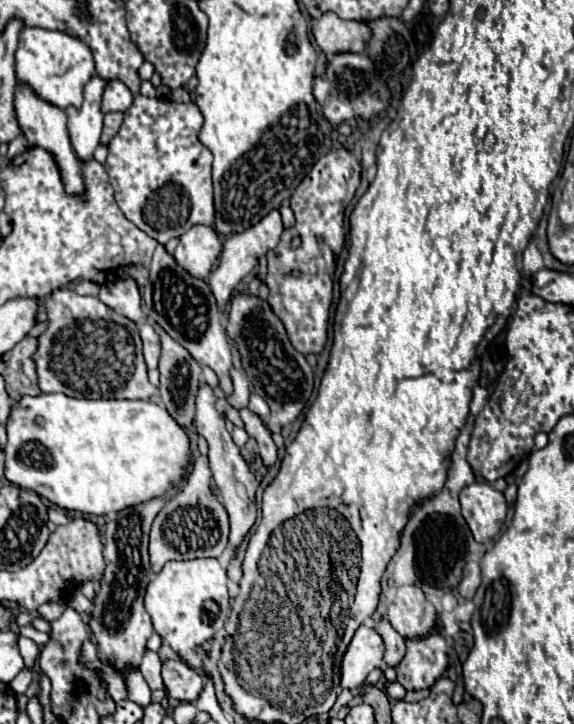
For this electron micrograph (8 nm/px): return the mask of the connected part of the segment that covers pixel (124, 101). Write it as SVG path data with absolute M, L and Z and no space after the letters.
M111 81L103 93L103 113L127 111L133 103L133 95L123 81Z

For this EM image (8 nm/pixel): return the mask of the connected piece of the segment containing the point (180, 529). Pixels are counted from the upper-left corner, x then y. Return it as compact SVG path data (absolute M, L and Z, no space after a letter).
M199 457L193 463L193 471L181 491L171 497L153 521L149 534L150 567L159 573L161 567L171 559L197 559L197 557L219 557L227 547L229 517L225 507L211 491L211 469L207 457Z

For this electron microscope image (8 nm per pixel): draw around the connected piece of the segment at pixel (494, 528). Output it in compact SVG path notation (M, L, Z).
M477 481L467 485L461 493L461 509L463 517L479 543L487 543L501 531L501 523L507 515L507 503L501 491L487 485L485 481Z

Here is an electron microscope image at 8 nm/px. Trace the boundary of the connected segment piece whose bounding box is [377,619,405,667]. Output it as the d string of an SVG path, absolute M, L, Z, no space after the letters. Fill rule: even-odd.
M383 619L377 625L377 631L381 633L381 637L385 641L385 663L389 667L397 667L401 663L401 659L405 657L405 639L389 625L387 619Z

